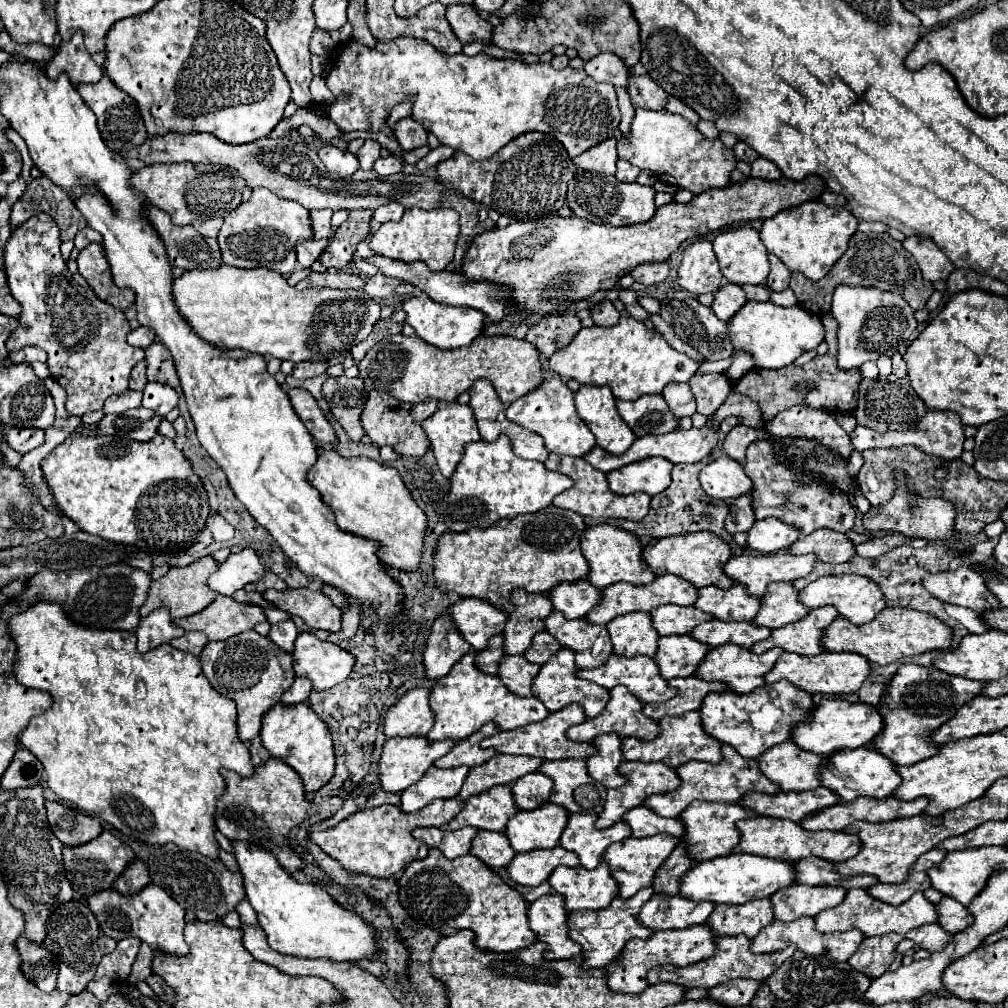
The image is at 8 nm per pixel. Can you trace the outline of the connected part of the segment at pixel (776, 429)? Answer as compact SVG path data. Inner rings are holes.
M808 405L790 407L782 413L778 413L772 421L766 423L766 429L774 437L808 437L818 439L830 449L836 449L842 457L850 457L852 443L848 433L836 423L836 417L828 411L814 409Z

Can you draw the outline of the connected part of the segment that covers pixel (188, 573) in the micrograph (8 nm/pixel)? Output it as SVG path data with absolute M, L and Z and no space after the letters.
M210 555L186 565L186 567L172 567L164 577L160 577L158 581L152 581L150 591L148 591L148 599L146 603L140 607L140 615L146 617L148 613L152 613L158 607L168 607L172 617L188 617L192 613L200 613L204 611L204 607L208 607L212 603L212 599L216 599L216 591L212 591L208 587L208 577L218 569L218 561Z

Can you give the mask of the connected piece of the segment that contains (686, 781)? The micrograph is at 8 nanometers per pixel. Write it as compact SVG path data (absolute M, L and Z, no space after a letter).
M722 745L722 761L712 765L712 763L700 763L700 761L688 761L682 767L676 769L676 773L682 779L682 785L664 795L650 795L644 805L654 809L662 817L678 817L692 801L722 801L722 803L738 803L746 793L760 791L760 793L778 793L780 787L772 783L766 775L762 775L758 767L758 759L744 759L734 747Z

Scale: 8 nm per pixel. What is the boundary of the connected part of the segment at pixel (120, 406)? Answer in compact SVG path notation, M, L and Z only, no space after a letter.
M124 391L120 395L112 395L112 399L108 399L108 403L104 403L104 413L124 413L128 409L140 407L142 401L142 391Z

